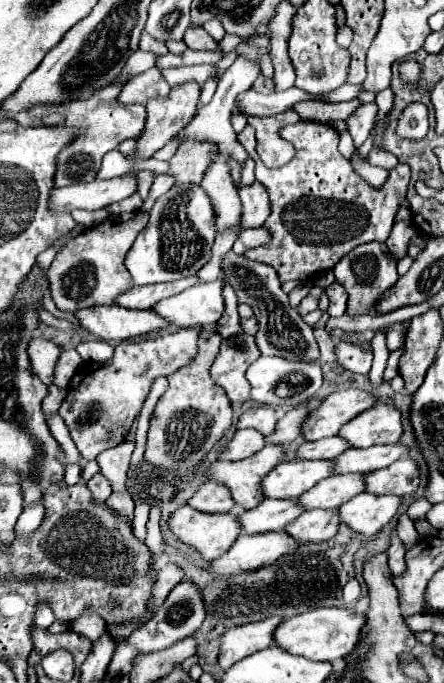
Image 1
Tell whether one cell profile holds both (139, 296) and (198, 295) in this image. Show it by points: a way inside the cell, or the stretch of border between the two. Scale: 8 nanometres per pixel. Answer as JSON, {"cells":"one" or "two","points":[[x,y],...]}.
{"cells":"two","points":[[154,308],[160,301],[182,294],[182,291],[197,285],[199,282]]}

